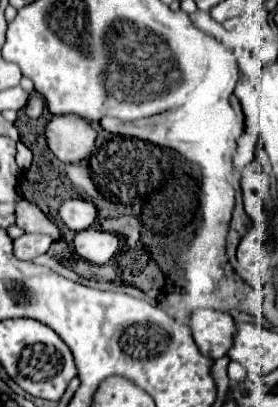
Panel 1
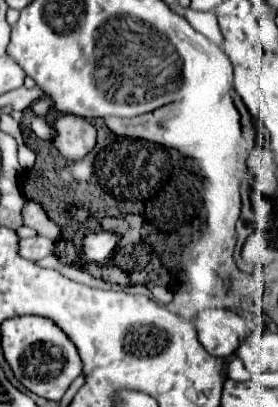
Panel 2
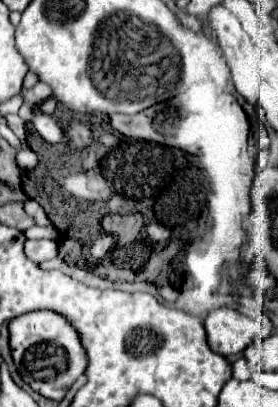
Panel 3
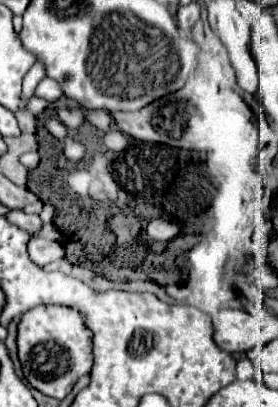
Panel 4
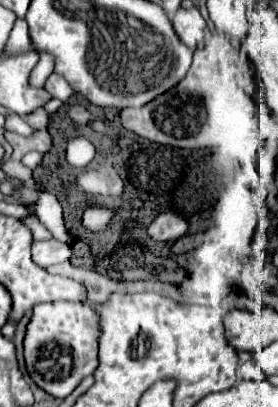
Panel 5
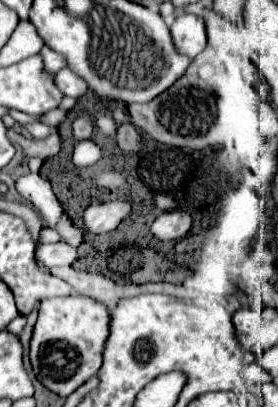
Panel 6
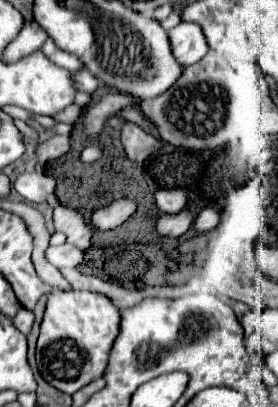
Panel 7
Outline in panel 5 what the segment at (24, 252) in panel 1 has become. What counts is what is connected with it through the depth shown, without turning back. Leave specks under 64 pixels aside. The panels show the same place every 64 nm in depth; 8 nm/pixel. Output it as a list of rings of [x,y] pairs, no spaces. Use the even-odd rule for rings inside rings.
[[[54,238],[32,244],[32,260],[42,268],[48,268],[50,264],[60,264],[60,262],[68,260],[70,256],[72,256],[70,246],[64,242],[58,242]]]

